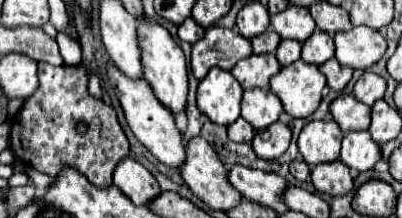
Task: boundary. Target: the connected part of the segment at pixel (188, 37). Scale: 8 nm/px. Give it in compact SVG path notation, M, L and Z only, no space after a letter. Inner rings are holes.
M188 18L184 24L178 26L178 38L184 40L184 42L194 44L194 42L198 42L202 36L204 36L204 28L202 28L200 24L196 24L192 18Z

